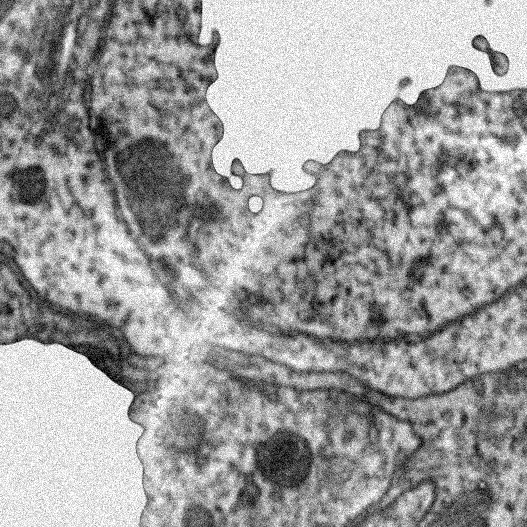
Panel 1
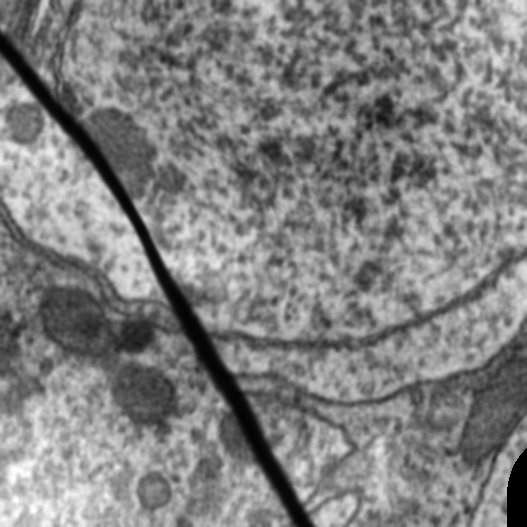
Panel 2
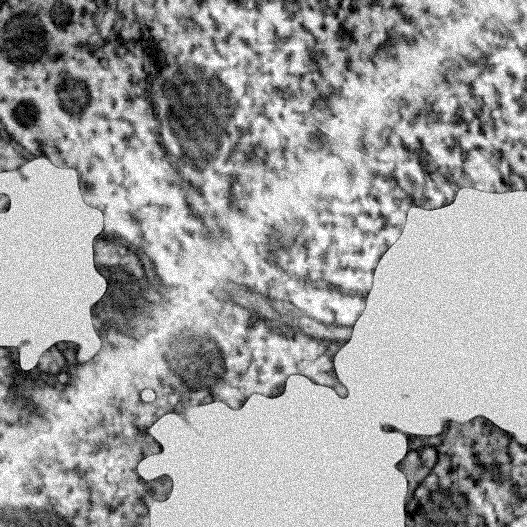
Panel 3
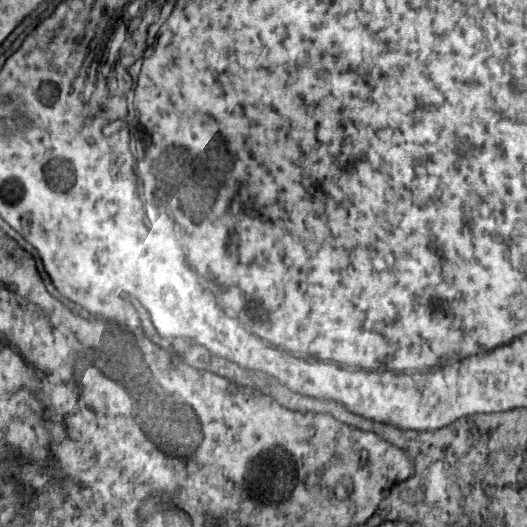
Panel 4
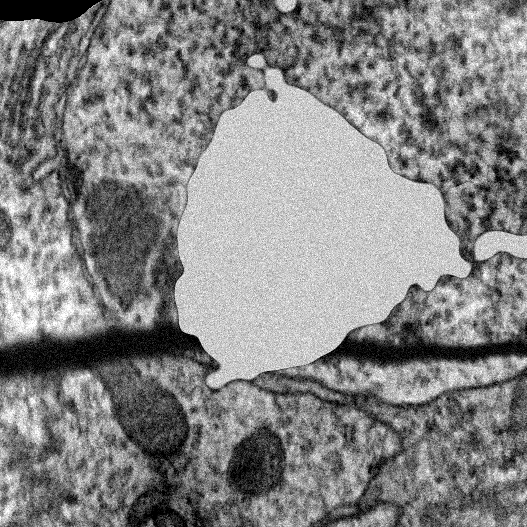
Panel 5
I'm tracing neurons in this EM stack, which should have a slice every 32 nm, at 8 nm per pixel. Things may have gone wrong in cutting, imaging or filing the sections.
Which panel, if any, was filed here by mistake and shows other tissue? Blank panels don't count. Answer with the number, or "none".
none

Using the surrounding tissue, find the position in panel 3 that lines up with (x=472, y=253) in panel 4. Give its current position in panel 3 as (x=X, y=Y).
(x=463, y=169)

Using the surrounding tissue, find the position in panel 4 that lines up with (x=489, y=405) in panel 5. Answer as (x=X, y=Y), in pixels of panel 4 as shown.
(x=507, y=429)

